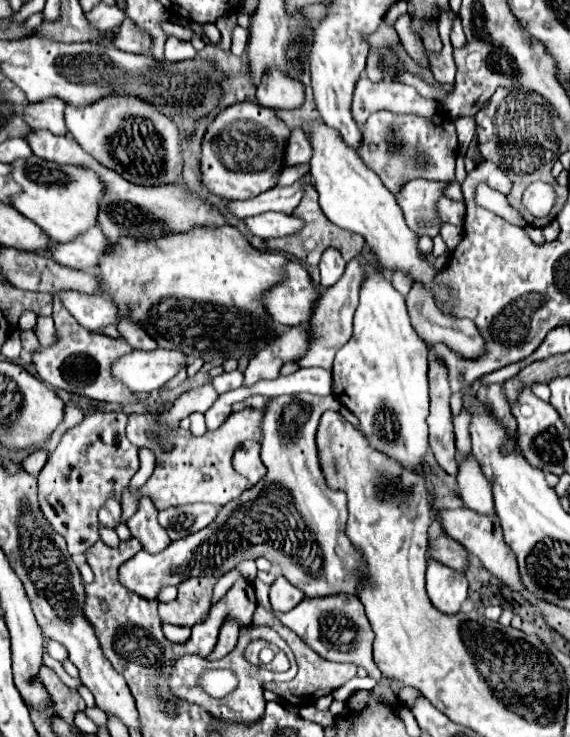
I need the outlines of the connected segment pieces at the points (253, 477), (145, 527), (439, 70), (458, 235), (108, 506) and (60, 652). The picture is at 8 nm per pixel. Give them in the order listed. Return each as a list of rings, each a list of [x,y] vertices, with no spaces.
[[[244,441],[234,453],[232,463],[240,475],[244,475],[252,485],[256,485],[266,473],[264,463],[260,459],[260,441]]]
[[[144,497],[138,513],[132,519],[128,519],[126,525],[130,533],[138,537],[144,549],[150,553],[158,553],[170,545],[170,537],[164,531],[164,527],[158,523],[158,511],[152,505],[152,501],[148,501],[148,497]]]
[[[450,39],[444,41],[444,49],[440,51],[440,55],[438,57],[428,57],[428,61],[430,61],[432,73],[436,75],[436,79],[440,83],[453,84],[455,82],[457,68],[454,65],[454,61],[452,61],[452,45],[450,45]]]
[[[444,223],[444,225],[440,227],[440,237],[444,239],[444,243],[446,243],[448,251],[452,253],[452,251],[458,247],[458,243],[462,241],[462,229],[460,229],[460,227],[456,227],[456,225]]]
[[[108,499],[100,511],[98,511],[98,519],[102,525],[114,529],[118,523],[120,523],[120,501],[116,499]]]
[[[48,641],[46,649],[48,649],[50,657],[54,657],[54,659],[60,661],[60,663],[64,663],[64,661],[68,659],[68,651],[66,651],[66,647],[62,647],[62,645],[56,643],[56,641]]]

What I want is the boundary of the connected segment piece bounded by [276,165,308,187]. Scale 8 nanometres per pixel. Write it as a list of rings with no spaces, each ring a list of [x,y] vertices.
[[[308,165],[304,167],[292,167],[292,169],[282,169],[280,175],[278,175],[278,187],[288,187],[292,185],[294,181],[300,179],[300,173],[308,173]]]

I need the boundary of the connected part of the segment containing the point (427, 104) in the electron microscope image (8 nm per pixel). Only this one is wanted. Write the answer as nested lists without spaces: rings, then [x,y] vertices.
[[[360,75],[354,87],[352,99],[352,117],[358,125],[364,125],[368,115],[374,111],[392,111],[392,113],[416,113],[420,117],[432,119],[438,111],[434,101],[424,101],[414,87],[394,81],[372,83],[366,75]]]

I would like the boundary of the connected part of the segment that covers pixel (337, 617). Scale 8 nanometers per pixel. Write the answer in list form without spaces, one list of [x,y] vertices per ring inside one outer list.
[[[328,595],[328,597],[312,597],[300,601],[290,613],[276,615],[286,627],[290,627],[296,635],[300,635],[320,657],[338,663],[354,663],[364,667],[370,677],[380,681],[382,673],[374,663],[372,657],[372,641],[374,631],[364,613],[364,605],[358,601],[356,595]]]

